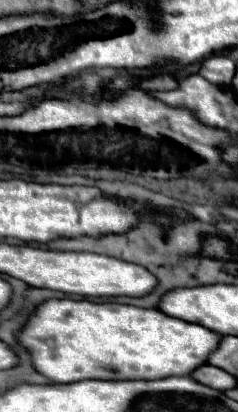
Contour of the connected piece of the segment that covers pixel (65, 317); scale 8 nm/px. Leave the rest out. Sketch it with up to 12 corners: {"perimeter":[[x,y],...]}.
{"perimeter":[[48,300],[18,342],[52,382],[158,380],[220,334],[162,310]]}

